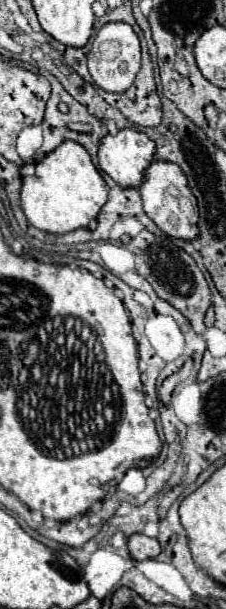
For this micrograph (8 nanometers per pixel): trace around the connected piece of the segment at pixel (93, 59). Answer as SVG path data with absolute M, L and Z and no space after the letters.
M107 23L99 29L91 53L89 53L89 73L93 81L109 93L121 93L129 89L141 67L141 45L139 37L127 23Z

